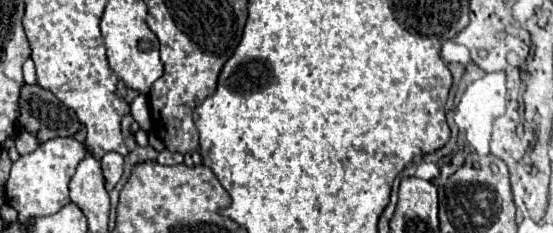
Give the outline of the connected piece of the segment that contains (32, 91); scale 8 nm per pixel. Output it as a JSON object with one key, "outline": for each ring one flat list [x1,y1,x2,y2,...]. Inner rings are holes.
{"outline":[[23,84,19,90,17,126,23,132,35,132,37,140,45,142,55,136,73,136,79,120,75,112,61,104,49,90,39,84]]}

